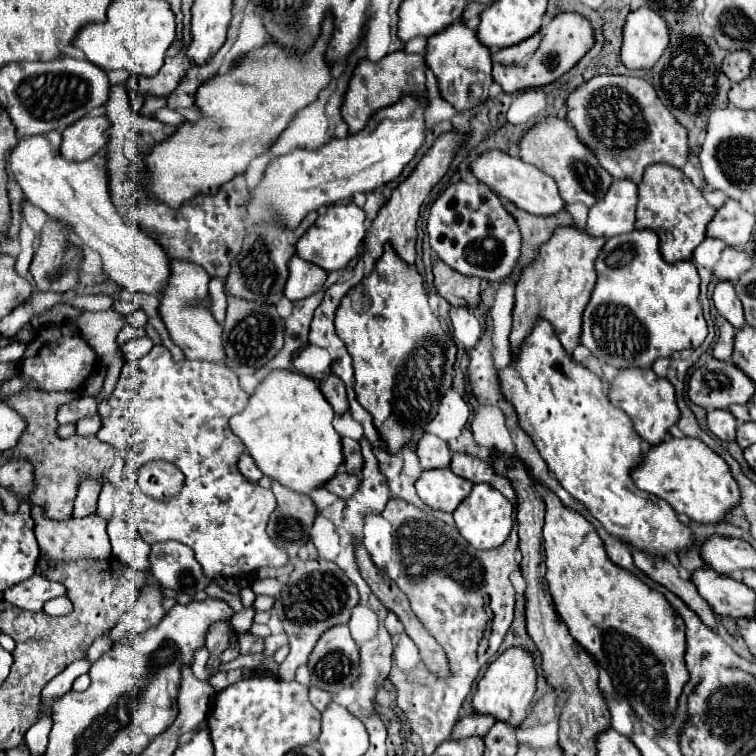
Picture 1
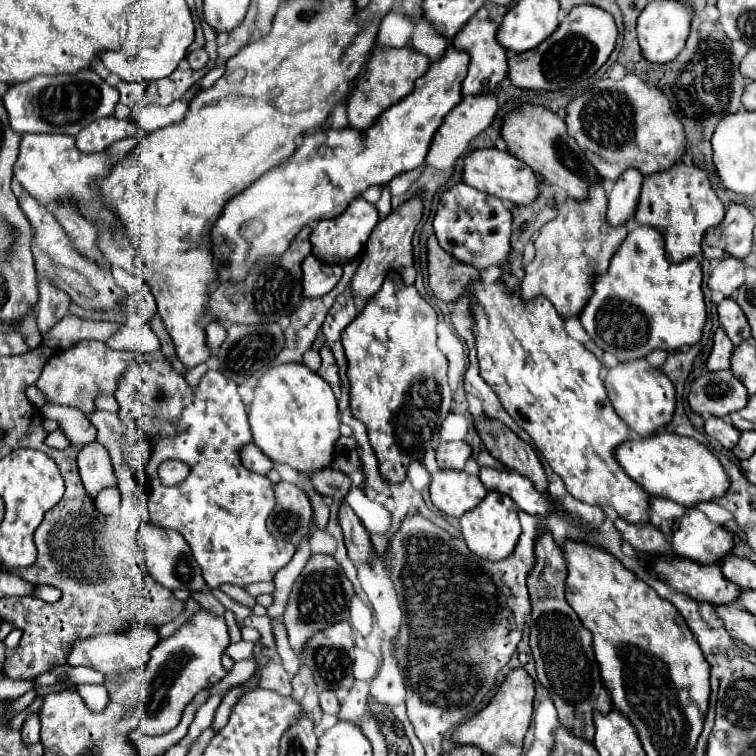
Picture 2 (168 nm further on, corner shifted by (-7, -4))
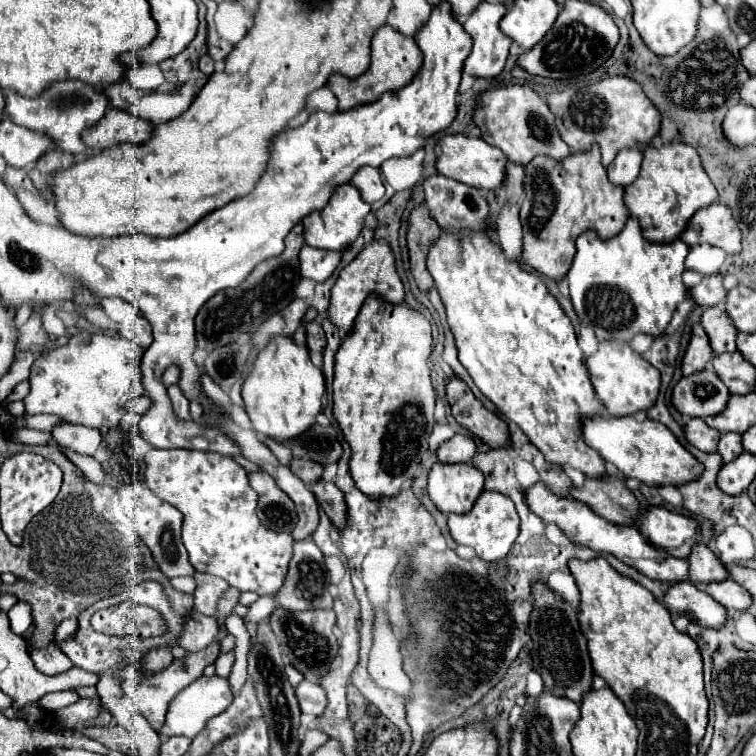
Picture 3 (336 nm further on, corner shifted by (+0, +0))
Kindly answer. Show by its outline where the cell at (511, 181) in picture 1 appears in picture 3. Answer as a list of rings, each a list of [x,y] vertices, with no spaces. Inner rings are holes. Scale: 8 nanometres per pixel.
[[[445,135],[437,141],[435,153],[437,153],[437,163],[435,163],[437,171],[459,183],[477,189],[497,189],[503,181],[507,157],[501,153],[501,149],[485,143],[483,139],[465,137],[465,135]]]

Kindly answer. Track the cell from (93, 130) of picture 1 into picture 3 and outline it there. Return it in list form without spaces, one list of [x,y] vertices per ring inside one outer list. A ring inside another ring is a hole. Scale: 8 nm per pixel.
[[[109,107],[101,121],[83,133],[83,143],[95,149],[107,149],[117,143],[145,145],[151,139],[153,125],[131,111]]]

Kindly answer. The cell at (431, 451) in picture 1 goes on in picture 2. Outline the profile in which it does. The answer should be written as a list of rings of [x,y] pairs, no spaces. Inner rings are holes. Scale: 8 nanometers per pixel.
[[[464,441],[440,443],[436,449],[436,461],[440,469],[464,469],[466,459],[472,455],[472,449]]]

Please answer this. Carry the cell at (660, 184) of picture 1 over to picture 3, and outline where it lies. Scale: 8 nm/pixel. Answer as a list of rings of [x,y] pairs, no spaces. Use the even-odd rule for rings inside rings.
[[[673,141],[659,149],[645,149],[639,177],[625,187],[625,205],[629,215],[641,225],[643,237],[653,243],[671,243],[687,227],[687,221],[701,207],[717,201],[717,189],[701,167],[701,159],[691,145]]]

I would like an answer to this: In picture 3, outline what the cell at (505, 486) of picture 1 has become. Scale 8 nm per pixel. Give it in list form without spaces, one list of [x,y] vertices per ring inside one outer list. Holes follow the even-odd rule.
[[[541,481],[525,491],[525,499],[527,499],[529,509],[535,515],[539,515],[545,523],[559,525],[565,531],[565,535],[569,539],[573,539],[575,543],[587,545],[589,549],[599,551],[599,553],[611,553],[617,559],[625,561],[627,565],[639,569],[641,573],[645,573],[651,579],[661,579],[661,581],[667,581],[667,583],[677,583],[677,581],[683,581],[687,577],[689,563],[685,559],[675,559],[675,557],[667,555],[663,549],[657,549],[657,547],[649,545],[633,525],[613,525],[611,521],[605,521],[603,517],[595,515],[589,509],[589,505],[585,505],[585,503],[581,503],[577,499],[571,499],[571,497],[567,497],[567,499],[557,497]]]

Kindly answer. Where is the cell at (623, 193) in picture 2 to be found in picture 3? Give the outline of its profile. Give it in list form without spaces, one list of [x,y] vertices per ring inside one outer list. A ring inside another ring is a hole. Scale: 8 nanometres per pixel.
[[[637,147],[631,149],[621,149],[617,153],[617,157],[611,161],[611,165],[607,167],[609,179],[615,185],[629,185],[633,183],[633,179],[639,175],[639,167],[643,161],[643,151]]]

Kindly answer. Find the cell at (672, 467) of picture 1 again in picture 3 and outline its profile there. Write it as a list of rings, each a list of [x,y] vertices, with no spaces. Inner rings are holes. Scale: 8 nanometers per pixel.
[[[635,415],[625,417],[583,417],[581,419],[583,439],[593,447],[605,461],[613,463],[625,477],[639,479],[649,487],[659,485],[685,485],[697,477],[691,473],[697,461],[689,457],[689,451],[675,439],[675,435],[661,423],[651,419],[637,419]]]

